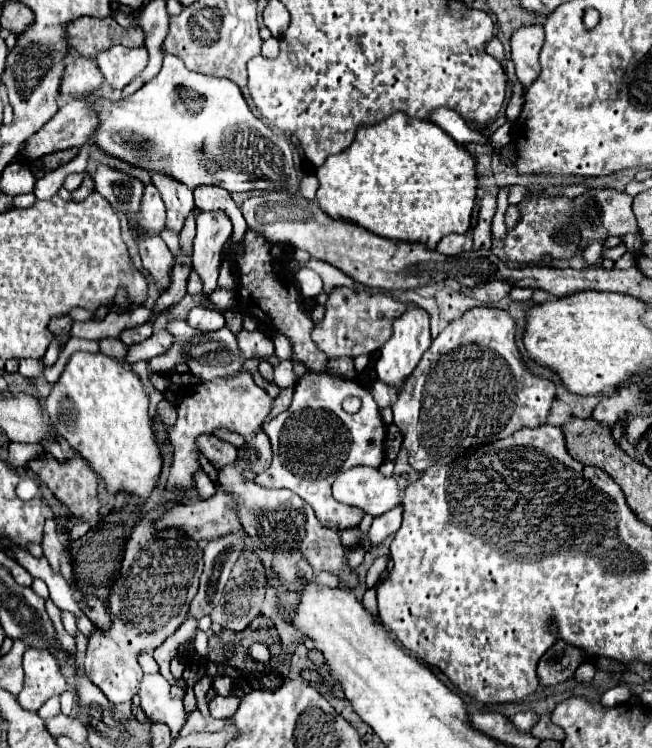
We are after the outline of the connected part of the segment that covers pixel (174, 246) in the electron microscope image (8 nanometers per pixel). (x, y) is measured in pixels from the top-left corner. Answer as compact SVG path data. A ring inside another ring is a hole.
M164 229L160 237L162 237L164 241L166 241L168 249L170 249L170 251L174 253L174 257L178 259L178 257L180 257L180 247L178 247L178 235L176 235L176 233L168 233L168 229Z

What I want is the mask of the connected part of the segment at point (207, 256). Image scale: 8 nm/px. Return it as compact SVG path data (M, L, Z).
M206 211L196 217L192 269L202 277L204 297L210 297L218 283L220 253L232 235L232 223L224 211Z

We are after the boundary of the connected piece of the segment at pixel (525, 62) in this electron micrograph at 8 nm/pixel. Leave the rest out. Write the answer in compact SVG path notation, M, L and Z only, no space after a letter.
M540 25L522 27L512 35L512 61L516 63L516 75L524 87L528 87L540 75L540 49L544 43L544 29Z

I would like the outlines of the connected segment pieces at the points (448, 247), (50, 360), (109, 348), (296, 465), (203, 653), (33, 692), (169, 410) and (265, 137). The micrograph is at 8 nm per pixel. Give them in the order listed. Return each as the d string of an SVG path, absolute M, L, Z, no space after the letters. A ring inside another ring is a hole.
M456 233L454 235L446 235L438 243L436 251L444 253L444 255L460 255L464 251L472 251L472 237L470 235L456 235Z
M54 337L54 341L52 341L52 345L48 347L48 351L46 351L46 355L44 355L44 359L42 359L42 363L46 365L46 367L52 367L54 363L56 363L56 359L58 359L58 355L60 355L60 341Z
M106 337L106 339L100 339L100 351L102 351L104 355L108 355L108 357L116 357L118 361L124 361L128 347L126 347L120 339Z
M306 371L294 387L292 405L276 419L262 427L272 441L274 461L268 471L256 477L258 485L290 489L298 493L316 513L318 521L334 531L354 529L360 525L364 513L356 507L342 505L332 497L332 483L338 473L354 465L380 467L384 463L384 431L380 409L368 389L356 381L336 377L332 373ZM344 397L360 397L362 409L354 415L342 409Z
M198 631L196 641L194 641L194 649L200 659L208 659L208 635L204 631Z
M26 649L24 673L24 687L16 699L28 711L38 711L52 695L62 695L68 689L56 659L46 649Z
M165 398L157 407L157 414L167 426L173 426L177 420L176 405Z
M166 55L160 73L134 95L118 101L108 97L94 97L92 109L98 115L98 127L92 133L90 143L94 143L106 155L122 159L132 167L140 167L150 173L164 173L184 183L188 189L196 189L200 185L216 185L230 193L254 189L268 191L268 179L278 179L284 183L282 187L296 191L290 139L276 135L268 125L254 117L236 83L220 77L192 73L174 55ZM208 149L212 149L210 157L206 155Z

